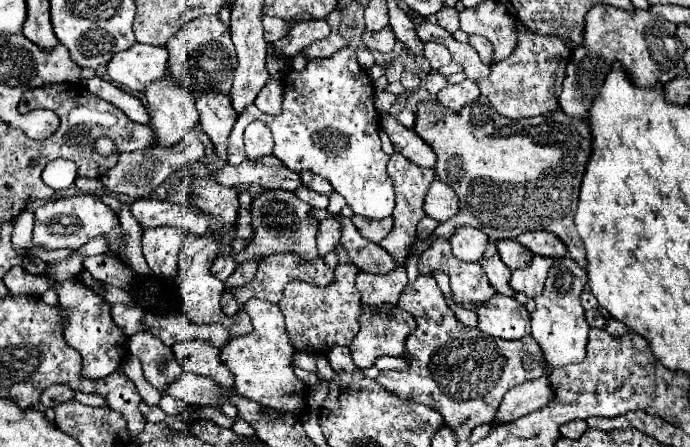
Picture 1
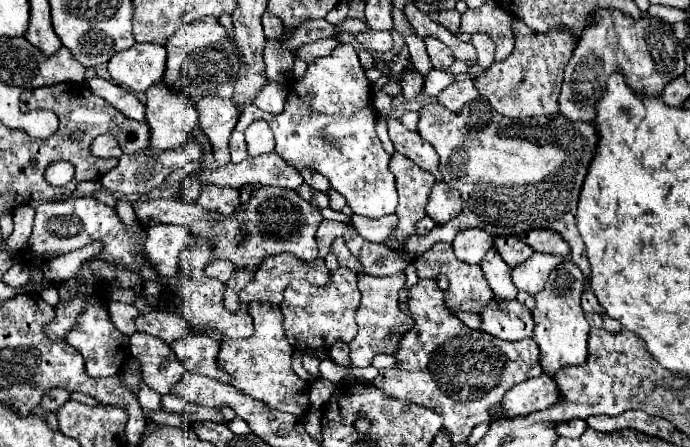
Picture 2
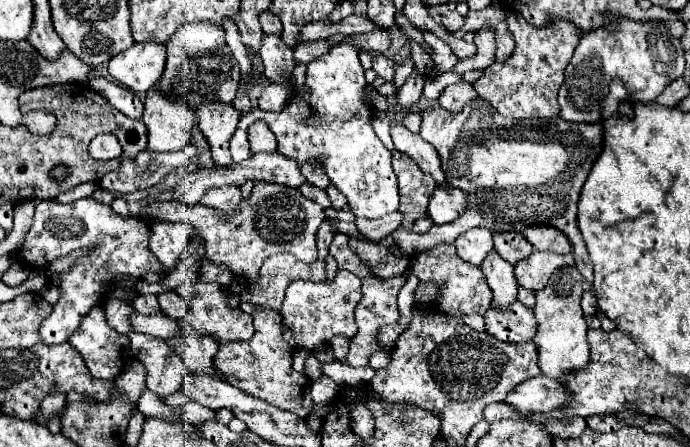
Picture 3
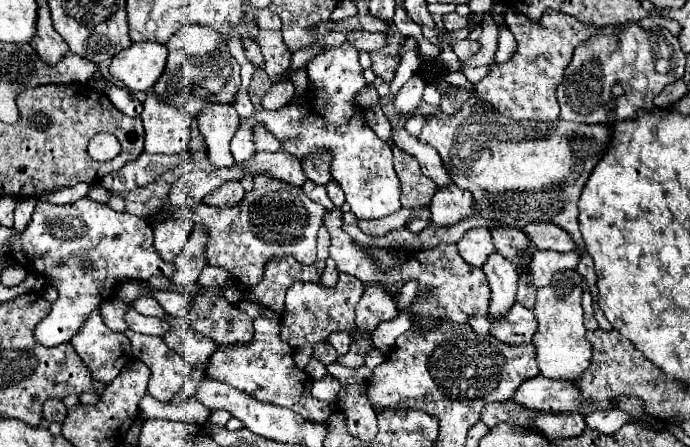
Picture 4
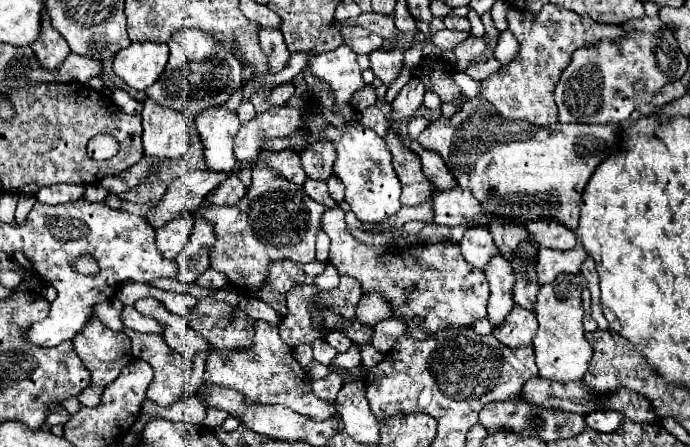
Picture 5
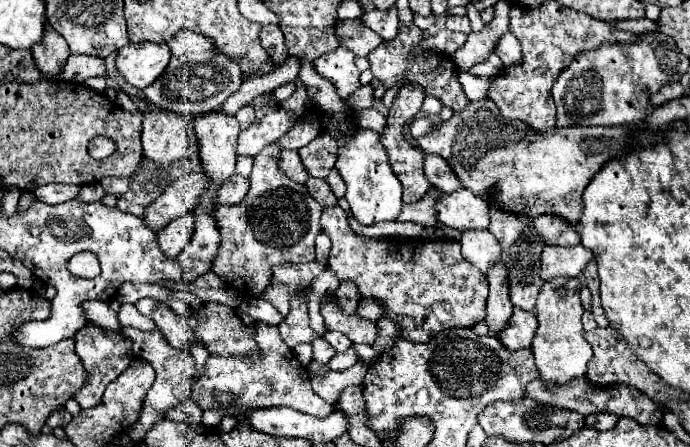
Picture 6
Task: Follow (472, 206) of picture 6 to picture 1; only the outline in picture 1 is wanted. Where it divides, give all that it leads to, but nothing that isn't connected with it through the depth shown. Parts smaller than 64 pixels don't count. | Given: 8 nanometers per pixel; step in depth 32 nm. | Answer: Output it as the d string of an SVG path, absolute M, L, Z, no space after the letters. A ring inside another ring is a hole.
M434 180L424 202L424 212L438 222L446 222L454 214L458 214L458 210L460 210L460 200L456 192L448 184Z

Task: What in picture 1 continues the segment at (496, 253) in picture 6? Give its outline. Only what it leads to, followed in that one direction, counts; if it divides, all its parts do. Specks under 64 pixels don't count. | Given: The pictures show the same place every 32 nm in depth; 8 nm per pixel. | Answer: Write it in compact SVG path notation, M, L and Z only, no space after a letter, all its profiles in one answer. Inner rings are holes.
M470 226L458 228L454 232L454 236L450 238L450 246L452 246L454 256L464 262L480 262L488 242L490 242L490 238L482 230L470 228Z

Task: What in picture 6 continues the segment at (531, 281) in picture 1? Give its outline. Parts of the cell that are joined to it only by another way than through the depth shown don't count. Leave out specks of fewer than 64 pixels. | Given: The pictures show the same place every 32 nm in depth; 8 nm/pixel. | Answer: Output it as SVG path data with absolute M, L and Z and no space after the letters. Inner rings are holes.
M582 244L576 246L546 246L542 252L542 268L540 276L544 280L552 280L556 276L574 278L582 274L584 266L592 260L592 252Z

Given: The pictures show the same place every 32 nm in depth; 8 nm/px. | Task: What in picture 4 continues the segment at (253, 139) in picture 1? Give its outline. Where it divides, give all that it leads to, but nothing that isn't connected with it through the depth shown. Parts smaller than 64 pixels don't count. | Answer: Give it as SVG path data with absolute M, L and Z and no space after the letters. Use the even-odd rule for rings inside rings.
M256 126L254 128L254 136L256 136L256 152L276 152L282 148L282 142L278 138L274 138L270 132L264 132L264 128Z

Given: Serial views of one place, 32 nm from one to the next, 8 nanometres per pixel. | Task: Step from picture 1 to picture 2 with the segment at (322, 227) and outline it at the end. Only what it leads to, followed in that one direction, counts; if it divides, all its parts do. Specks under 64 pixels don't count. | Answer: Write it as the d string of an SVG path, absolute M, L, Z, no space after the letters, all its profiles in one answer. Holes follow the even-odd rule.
M324 219L317 231L317 244L319 257L324 259L328 253L334 240L342 236L348 226L344 222Z

